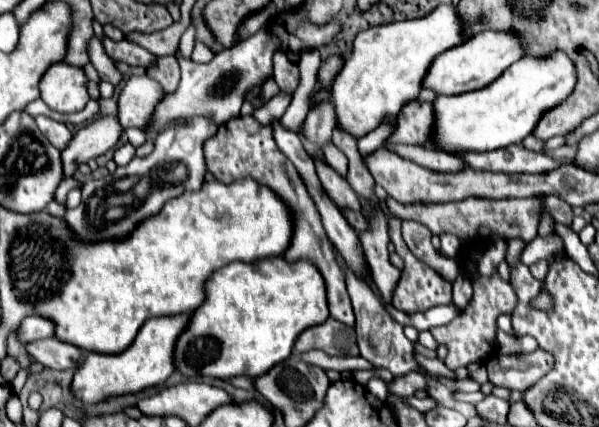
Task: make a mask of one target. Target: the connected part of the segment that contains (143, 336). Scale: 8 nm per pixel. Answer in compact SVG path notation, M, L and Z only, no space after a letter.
M188 312L188 314L176 314L176 316L150 318L140 328L132 346L126 348L124 352L118 352L118 354L86 352L82 366L78 366L74 374L74 386L72 386L74 396L82 402L96 404L108 396L140 392L148 386L162 384L174 372L174 346L176 346L178 334L182 334L190 324L190 316L192 314Z

